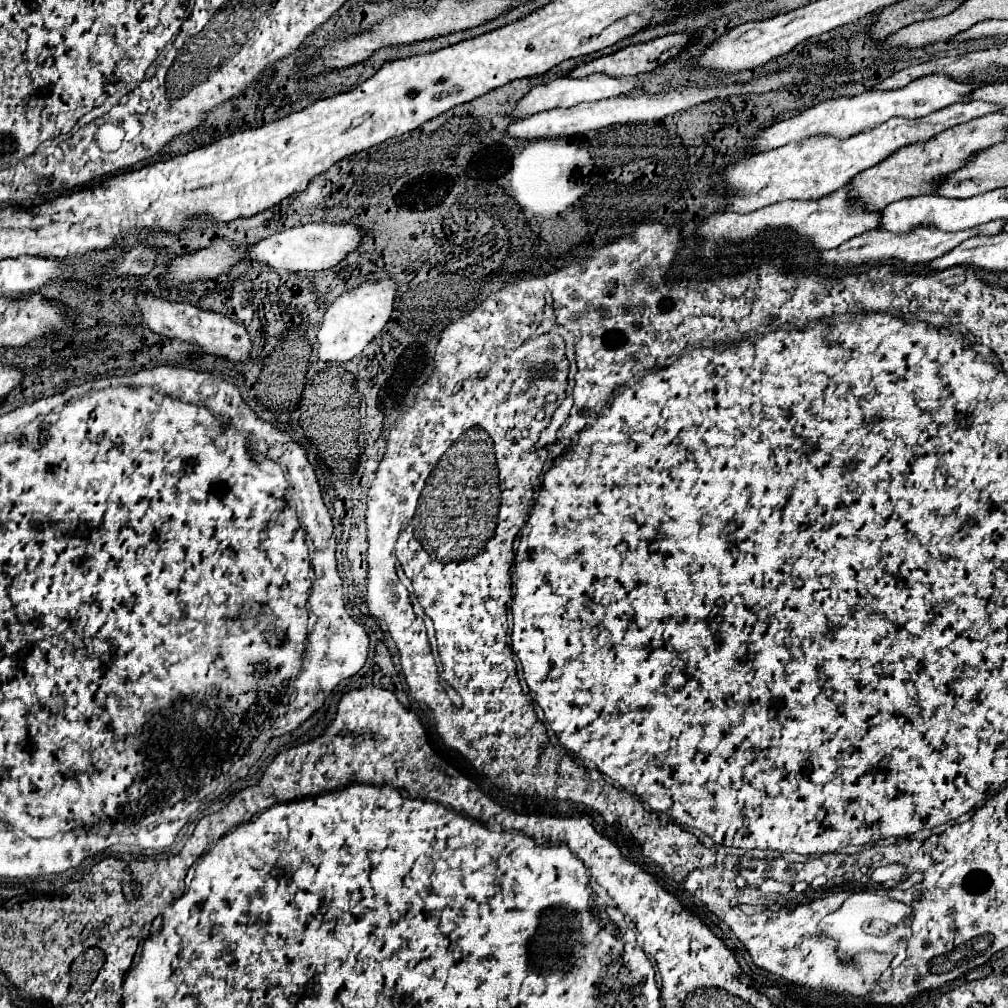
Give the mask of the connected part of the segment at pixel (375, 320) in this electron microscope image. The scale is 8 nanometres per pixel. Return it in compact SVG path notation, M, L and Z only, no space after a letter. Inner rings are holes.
M391 278L383 280L367 280L353 290L343 292L337 300L327 308L323 324L319 328L319 358L323 362L347 362L359 356L365 346L385 328L391 320L393 302L397 296L397 282Z

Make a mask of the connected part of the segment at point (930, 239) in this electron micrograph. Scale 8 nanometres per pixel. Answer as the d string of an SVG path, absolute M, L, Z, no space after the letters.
M993 220L993 222L987 222L987 224L975 226L971 230L963 230L963 232L941 232L935 226L915 226L913 230L903 232L903 234L893 234L889 230L871 230L871 232L865 232L865 234L859 234L859 236L851 238L849 242L841 244L839 248L823 250L821 258L825 262L837 264L837 266L859 266L859 264L877 262L877 260L883 260L883 262L885 260L903 260L903 262L909 262L909 264L931 262L931 260L947 254L949 250L953 250L955 246L959 246L961 242L965 242L967 238L973 238L973 236L995 236L995 234L999 234L1003 230L1005 222L1007 220Z

